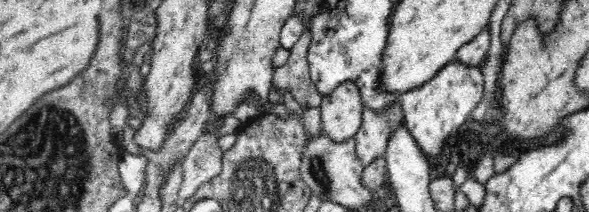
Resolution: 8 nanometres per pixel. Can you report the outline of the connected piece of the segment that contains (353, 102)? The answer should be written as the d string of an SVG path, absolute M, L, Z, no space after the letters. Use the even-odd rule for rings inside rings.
M353 82L340 83L329 95L323 96L320 117L323 134L341 143L359 131L365 106Z

